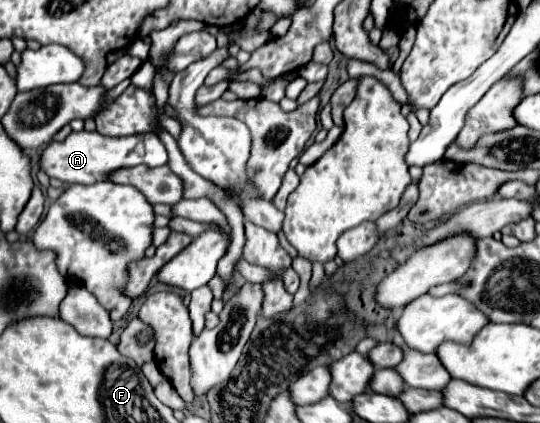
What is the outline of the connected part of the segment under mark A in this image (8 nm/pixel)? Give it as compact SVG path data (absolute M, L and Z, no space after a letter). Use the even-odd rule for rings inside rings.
M80 131L70 133L64 141L52 141L46 145L46 149L40 153L38 167L48 177L56 177L64 183L82 183L92 185L98 181L106 181L110 171L122 169L122 167L134 167L134 165L148 165L148 167L160 167L168 163L168 153L162 141L152 135L132 135L132 137L104 137L98 131Z

